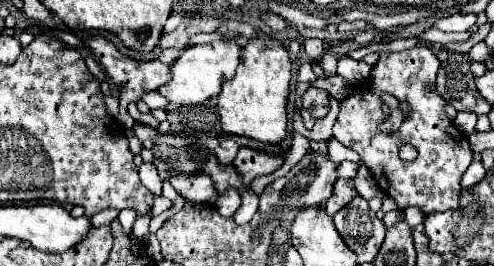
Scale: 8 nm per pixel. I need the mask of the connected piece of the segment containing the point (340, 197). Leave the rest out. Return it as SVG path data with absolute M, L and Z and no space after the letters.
M339 177L333 185L333 193L331 197L327 199L327 205L325 205L325 211L329 215L333 215L335 211L339 211L341 207L345 207L345 203L349 203L349 199L353 199L355 195L355 187L353 187L353 179L343 179Z

